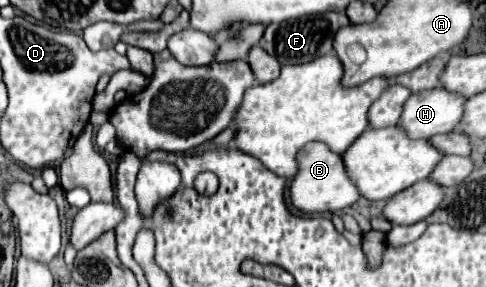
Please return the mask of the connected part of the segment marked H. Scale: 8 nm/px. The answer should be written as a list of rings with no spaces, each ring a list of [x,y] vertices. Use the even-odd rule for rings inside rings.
[[[430,89],[414,93],[402,105],[402,115],[396,123],[410,139],[428,139],[438,133],[450,133],[460,121],[464,97],[446,89]]]

